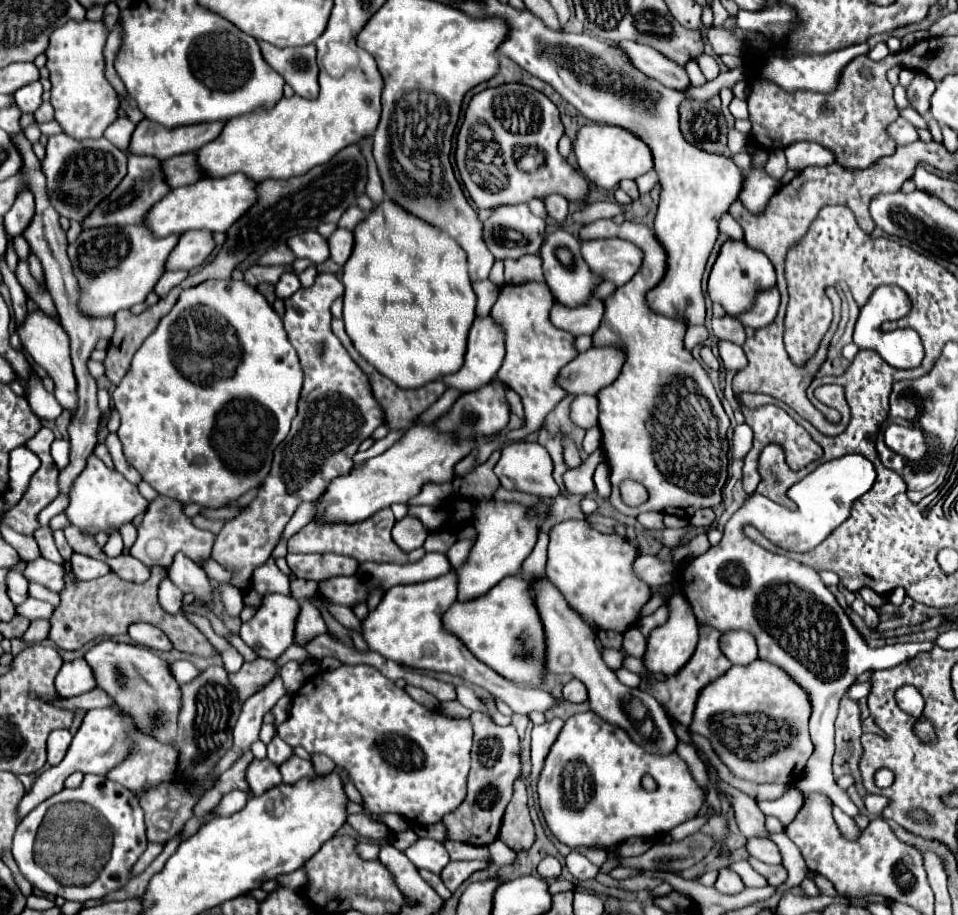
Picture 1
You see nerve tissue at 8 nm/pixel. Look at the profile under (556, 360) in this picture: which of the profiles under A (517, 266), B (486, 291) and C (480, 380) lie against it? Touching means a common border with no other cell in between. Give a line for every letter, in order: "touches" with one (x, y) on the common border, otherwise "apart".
A: touches (524, 281)
B: touches (495, 299)
C: touches (503, 341)

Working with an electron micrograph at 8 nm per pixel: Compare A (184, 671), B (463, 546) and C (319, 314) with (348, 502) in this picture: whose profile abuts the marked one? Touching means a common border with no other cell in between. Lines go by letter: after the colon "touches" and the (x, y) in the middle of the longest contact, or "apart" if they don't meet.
A: apart
B: apart
C: touches (331, 481)

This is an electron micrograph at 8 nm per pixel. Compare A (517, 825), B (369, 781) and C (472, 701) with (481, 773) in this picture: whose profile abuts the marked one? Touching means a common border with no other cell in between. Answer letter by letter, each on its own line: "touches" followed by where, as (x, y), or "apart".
A: touches (506, 806)
B: touches (467, 773)
C: touches (483, 712)

